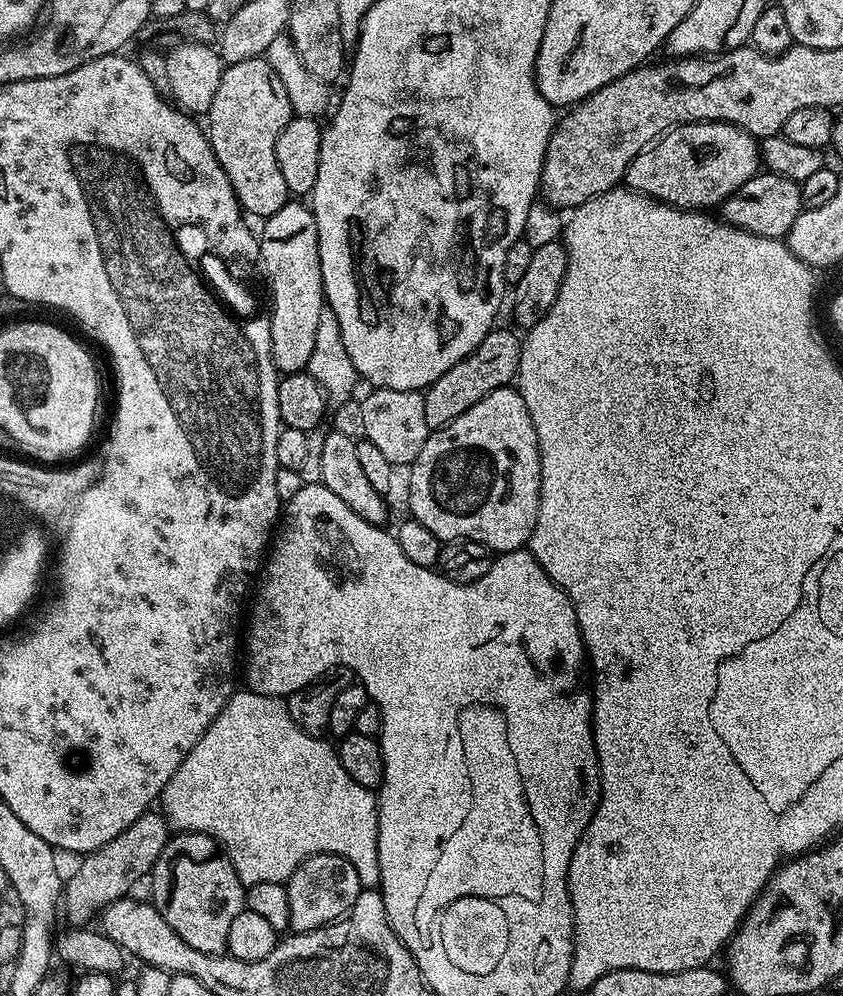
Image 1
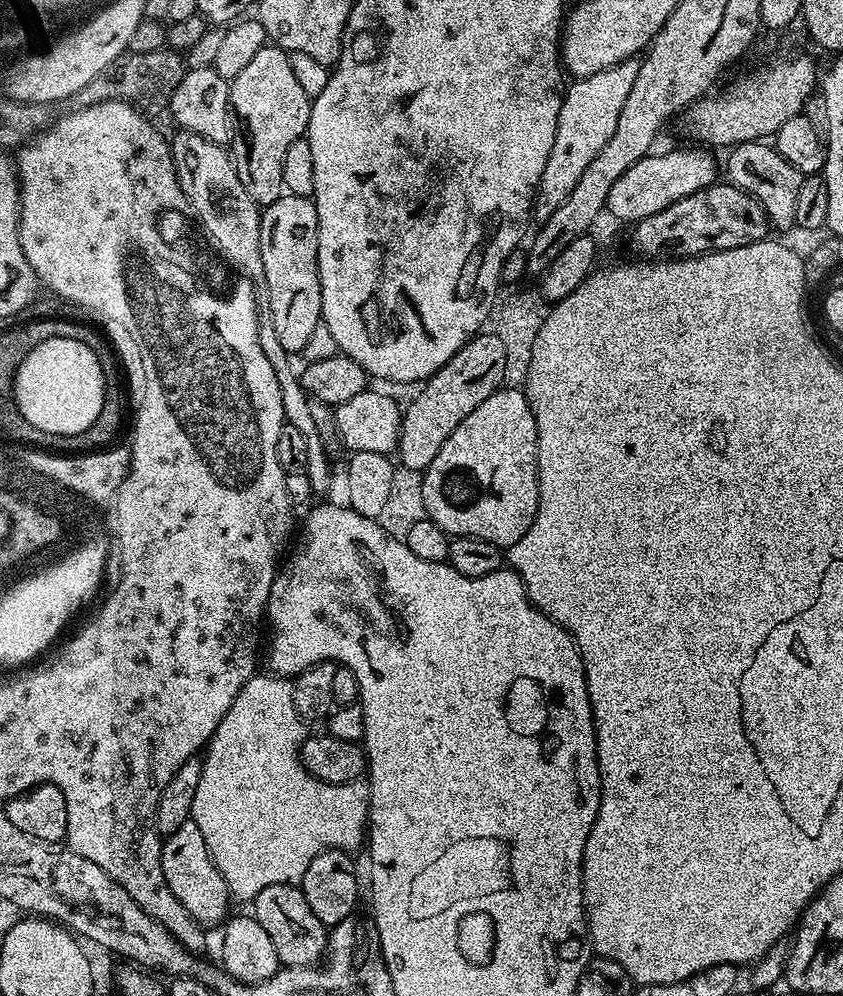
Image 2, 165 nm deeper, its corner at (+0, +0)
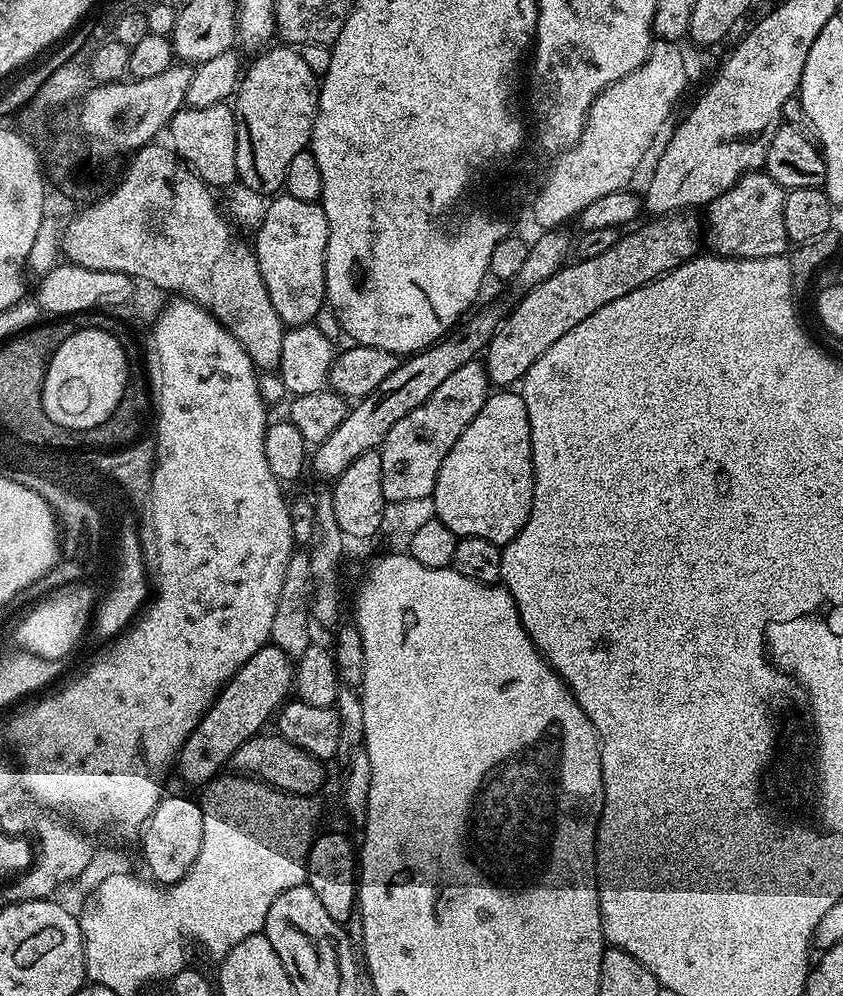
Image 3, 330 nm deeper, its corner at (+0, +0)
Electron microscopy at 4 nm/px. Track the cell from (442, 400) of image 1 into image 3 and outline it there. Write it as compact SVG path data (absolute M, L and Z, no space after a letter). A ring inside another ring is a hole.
M479 359L466 362L466 366L454 370L418 410L410 410L406 418L398 418L394 426L390 426L390 434L386 434L378 451L382 458L382 494L385 501L404 502L406 499L431 497L438 470L450 454L450 446L462 438L462 430L474 422L474 414L482 410L482 406L490 395L488 372Z

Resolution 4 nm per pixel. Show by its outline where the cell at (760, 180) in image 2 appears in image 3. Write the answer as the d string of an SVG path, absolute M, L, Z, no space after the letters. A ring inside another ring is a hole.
M757 170L755 172L747 172L745 176L741 176L740 180L730 188L726 190L726 194L722 194L720 197L716 197L710 204L707 205L706 211L708 211L708 226L706 222L706 234L708 230L708 236L712 239L711 251L718 256L728 256L731 260L757 260L758 258L774 258L775 256L784 256L789 251L790 241L786 234L786 218L782 218L782 206L784 205L784 193L785 188L778 182L774 182L774 178L768 176L767 171Z

